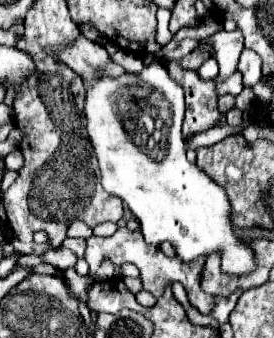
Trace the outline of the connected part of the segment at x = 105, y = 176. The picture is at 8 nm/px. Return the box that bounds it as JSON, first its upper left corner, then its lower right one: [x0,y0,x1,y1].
[84,64,254,274]

